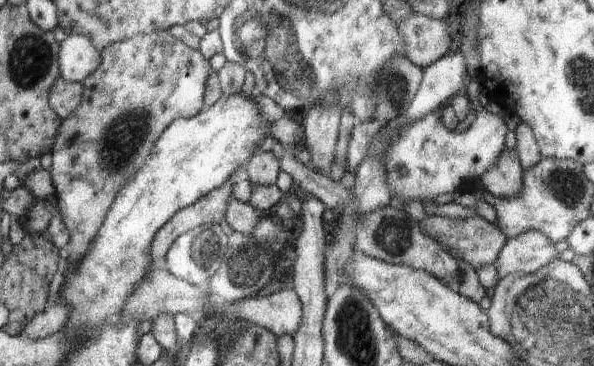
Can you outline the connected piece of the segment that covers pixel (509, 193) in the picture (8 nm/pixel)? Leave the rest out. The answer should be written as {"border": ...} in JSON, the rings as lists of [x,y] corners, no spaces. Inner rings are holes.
{"border":[[[506,148],[490,169],[480,176],[482,187],[496,198],[518,196],[523,188],[525,169],[515,149]]]}

